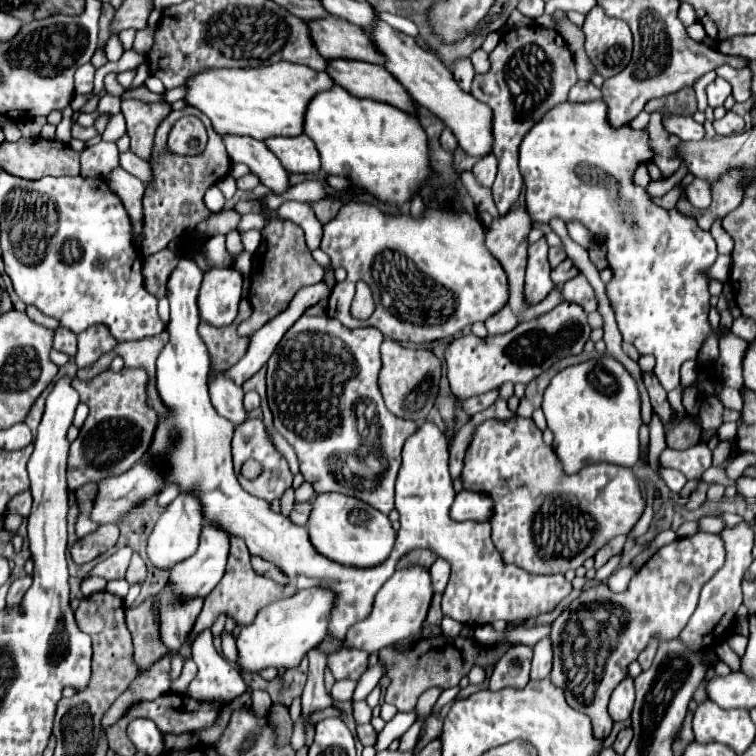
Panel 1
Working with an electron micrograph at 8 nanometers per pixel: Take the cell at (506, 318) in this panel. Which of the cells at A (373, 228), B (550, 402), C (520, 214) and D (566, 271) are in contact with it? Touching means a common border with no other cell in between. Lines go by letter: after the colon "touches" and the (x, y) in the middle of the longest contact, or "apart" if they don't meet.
A: touches (496, 312)
B: apart
C: touches (513, 313)
D: apart

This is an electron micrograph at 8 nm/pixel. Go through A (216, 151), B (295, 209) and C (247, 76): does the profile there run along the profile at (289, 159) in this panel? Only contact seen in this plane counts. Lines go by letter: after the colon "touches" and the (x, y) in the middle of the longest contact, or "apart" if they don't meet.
A: apart
B: apart
C: touches (283, 136)

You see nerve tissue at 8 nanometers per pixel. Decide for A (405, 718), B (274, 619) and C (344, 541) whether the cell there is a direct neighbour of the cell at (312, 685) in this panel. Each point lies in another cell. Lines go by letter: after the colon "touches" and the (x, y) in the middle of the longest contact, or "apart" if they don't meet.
A: apart
B: touches (308, 652)
C: apart

